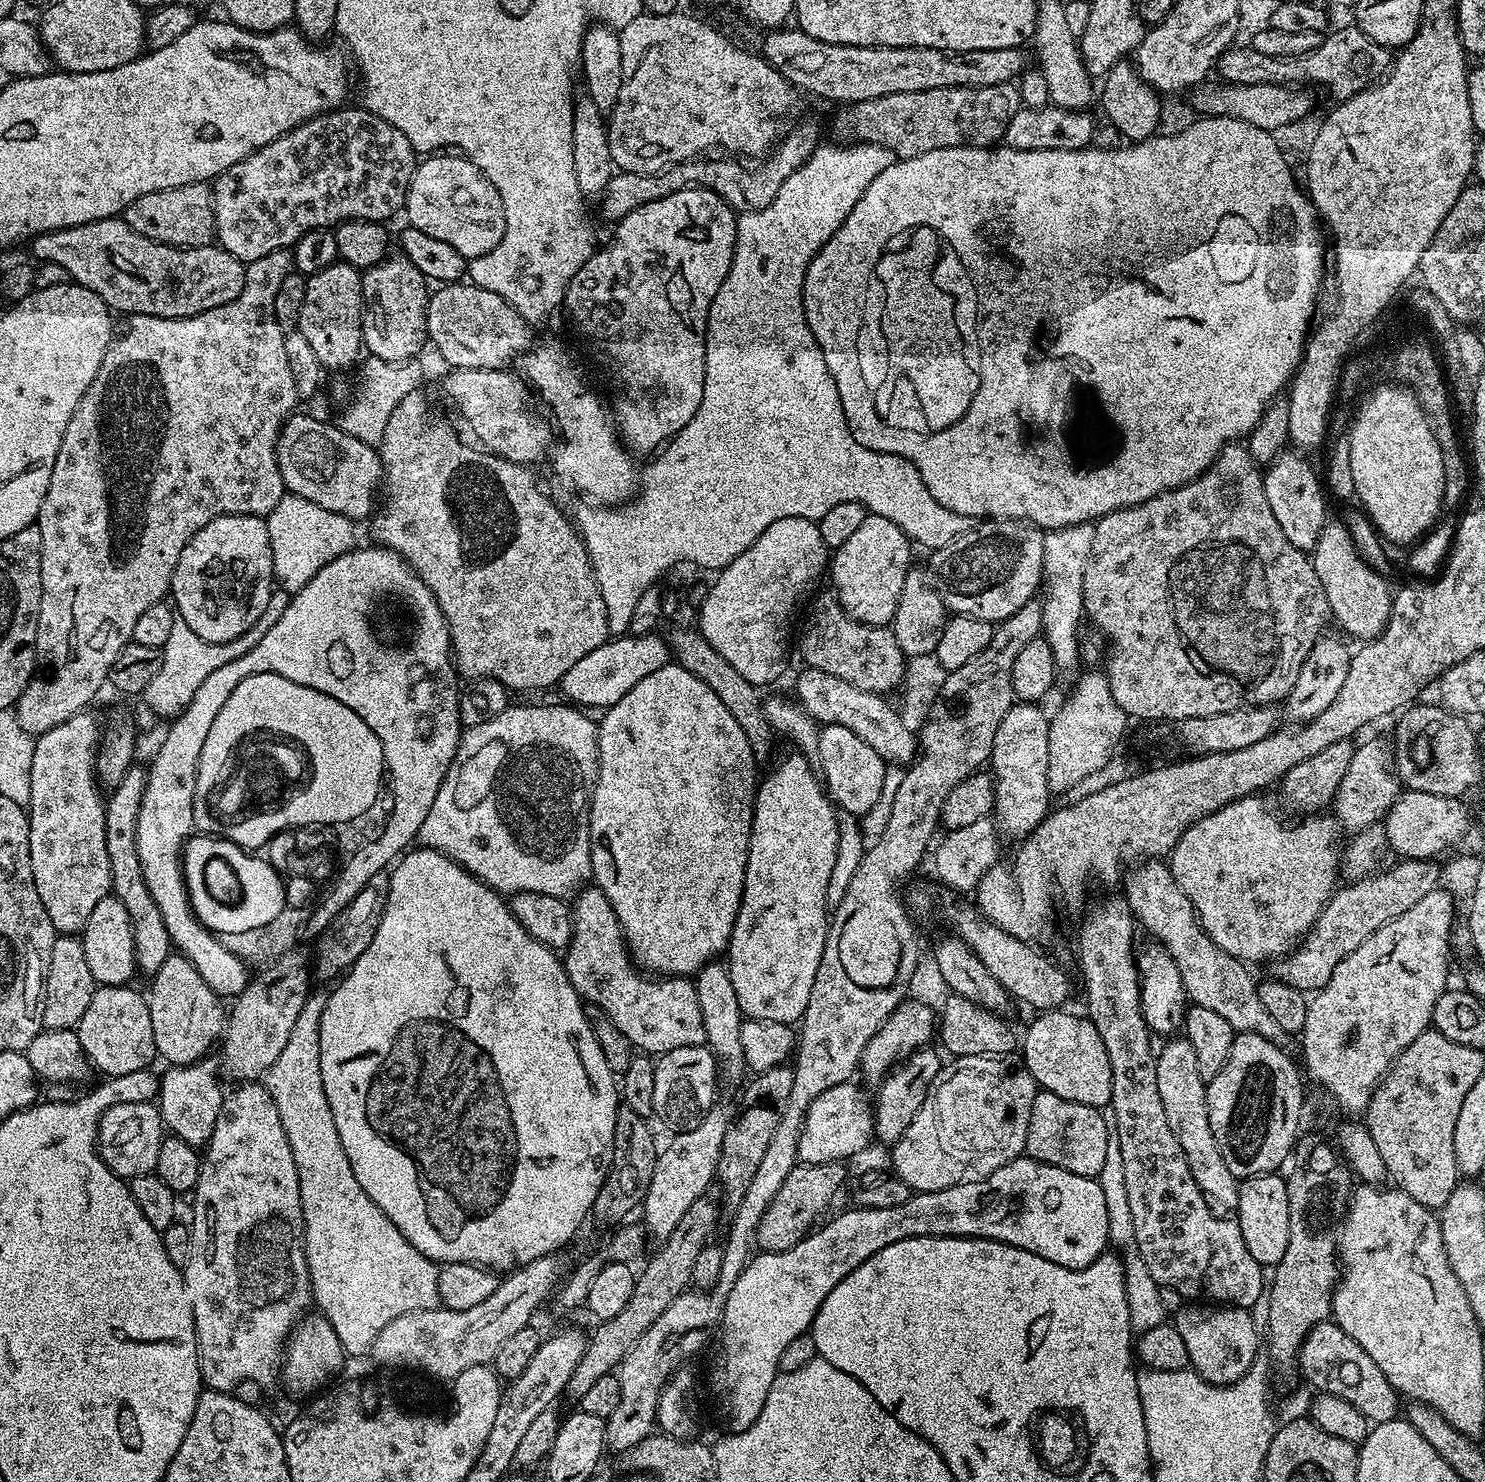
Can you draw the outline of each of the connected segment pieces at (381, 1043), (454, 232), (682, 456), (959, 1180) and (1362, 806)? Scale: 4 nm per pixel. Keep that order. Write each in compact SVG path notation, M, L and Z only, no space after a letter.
M416 846L416 847L413 847L413 848L412 848L412 849L411 849L411 850L408 850L408 851L405 851L405 852L404 852L404 853L403 853L403 855L401 855L401 856L400 856L400 857L399 857L399 859L397 859L397 860L396 860L396 861L395 861L395 864L394 864L394 867L393 867L393 868L392 868L392 869L391 869L391 872L390 872L390 894L389 894L389 895L388 895L388 901L387 901L387 902L386 902L386 910L385 910L385 911L384 911L384 913L383 913L383 914L382 914L382 922L378 922L378 930L377 930L377 931L376 931L376 933L375 933L375 934L374 934L374 938L373 938L373 939L372 939L372 941L371 941L371 942L370 942L370 946L366 946L366 950L365 950L365 951L364 951L364 952L363 952L363 953L362 953L362 955L360 955L360 956L359 956L359 958L358 958L358 959L357 959L357 960L355 960L355 962L354 962L354 963L353 963L353 964L352 964L352 965L351 965L351 966L350 966L350 967L349 967L349 968L348 968L348 969L347 969L347 972L346 972L346 975L345 975L345 976L344 976L344 977L343 977L343 979L341 979L341 980L340 980L340 981L339 981L339 983L337 983L337 984L336 984L336 985L335 985L335 987L336 987L336 986L337 986L337 988L336 988L336 989L334 989L334 990L333 990L333 989L331 989L331 992L330 992L330 995L329 995L329 998L328 998L328 1001L327 1001L327 1002L326 1002L326 1010L325 1010L325 1011L324 1011L324 1013L323 1013L323 1014L322 1014L322 1022L321 1022L321 1023L320 1023L320 1065L321 1065L321 1066L322 1066L322 1086L323 1086L323 1087L324 1087L324 1093L325 1093L325 1094L326 1094L326 1102L327 1102L327 1103L328 1103L328 1105L329 1105L329 1106L330 1106L330 1114L334 1114L334 1126L338 1126L338 1138L339 1138L339 1139L340 1139L340 1141L341 1141L341 1142L342 1142L342 1150L346 1150L346 1158L350 1158L350 1170L354 1170L354 1178L358 1178L358 1186L362 1186L362 1190L366 1190L366 1194L367 1194L367 1195L368 1195L368 1197L369 1197L369 1198L370 1198L370 1202L374 1202L374 1206L378 1206L378 1210L382 1210L382 1214L386 1214L386 1218L390 1218L390 1222L394 1222L394 1226L398 1226L398 1230L402 1230L402 1238L406 1238L406 1242L410 1242L410 1246L414 1246L414 1250L418 1250L418 1251L419 1251L419 1252L420 1252L420 1253L422 1253L422 1254L423 1254L423 1255L424 1255L424 1256L425 1256L425 1257L426 1257L426 1258L430 1258L430 1259L431 1259L431 1260L435 1260L435 1261L436 1261L436 1263L437 1263L437 1265L440 1265L440 1266L443 1266L443 1265L446 1265L446 1264L453 1264L453 1263L454 1263L454 1262L466 1262L466 1263L467 1263L467 1264L480 1264L480 1265L482 1265L482 1266L483 1266L483 1268L490 1268L490 1269L493 1269L493 1270L495 1270L495 1271L496 1271L496 1272L497 1272L497 1273L500 1273L500 1274L507 1274L507 1273L509 1273L509 1272L511 1272L511 1271L513 1271L513 1269L515 1269L515 1268L516 1268L516 1267L517 1267L517 1266L519 1266L519 1265L521 1265L521 1264L529 1264L529 1263L530 1263L530 1262L534 1262L534 1261L535 1261L535 1260L537 1260L537 1259L538 1259L538 1258L542 1258L542 1257L543 1257L543 1256L550 1256L550 1255L553 1255L553 1254L556 1254L556 1253L559 1253L559 1251L558 1251L558 1250L559 1250L559 1248L560 1248L560 1247L562 1247L562 1246L563 1246L563 1244L568 1244L568 1243L570 1243L570 1242L571 1242L571 1240L572 1240L572 1239L574 1239L574 1238L575 1238L575 1236L576 1236L576 1231L578 1231L578 1230L579 1230L579 1228L580 1228L580 1227L582 1227L582 1226L583 1226L583 1224L584 1224L584 1219L586 1219L586 1218L587 1218L587 1219L589 1219L589 1216L590 1216L590 1213L591 1213L591 1211L592 1211L592 1207L593 1207L593 1206L594 1206L594 1202L595 1202L595 1201L596 1201L596 1199L597 1199L597 1198L598 1198L598 1190L602 1190L602 1182L603 1182L603 1181L604 1181L604 1179L605 1179L605 1178L606 1178L606 1174L607 1174L607 1173L608 1173L608 1172L609 1172L609 1171L610 1171L610 1170L611 1170L611 1168L612 1168L612 1159L613 1159L613 1158L614 1158L614 1122L615 1122L615 1121L616 1121L616 1110L617 1110L617 1108L619 1108L619 1107L621 1107L621 1104L622 1104L622 1097L621 1097L621 1095L620 1095L620 1093L619 1093L619 1091L618 1091L618 1076L617 1076L617 1073L614 1073L614 1072L612 1072L612 1071L611 1071L611 1070L610 1070L610 1066L606 1066L606 1058L602 1058L602 1046L598 1046L598 1038L597 1038L597 1037L596 1037L596 1035L595 1035L595 1034L594 1034L594 1030L593 1030L593 1029L592 1029L592 1022L591 1022L591 1019L590 1019L590 1016L589 1016L589 1013L587 1013L587 1014L586 1014L586 1013L584 1013L584 1011L586 1011L586 1008L585 1008L585 1005L584 1005L584 1004L583 1004L583 1003L582 1003L582 1001L581 1001L581 998L580 998L580 995L578 995L578 993L576 993L576 991L575 991L575 990L574 990L574 986L570 986L570 978L569 978L569 977L568 977L568 975L567 975L567 974L566 974L566 970L565 970L565 969L564 969L564 962L563 962L563 959L561 959L561 957L560 957L560 956L559 956L559 955L557 955L557 953L556 953L556 952L555 952L555 951L553 951L553 949L551 949L551 948L548 948L548 947L546 947L546 946L545 946L545 945L544 945L544 944L543 944L543 943L542 943L542 942L538 942L538 941L537 941L537 940L536 940L536 939L534 939L534 938L533 938L533 936L531 936L531 935L530 935L530 934L529 934L529 933L528 933L528 932L527 932L527 931L526 931L526 930L525 930L525 928L523 928L523 926L521 926L521 924L520 924L520 923L519 923L519 922L518 922L518 918L514 918L514 914L513 914L513 913L512 913L512 910L511 910L511 907L510 907L510 904L509 904L509 901L508 901L508 900L507 900L507 899L505 899L505 897L504 897L504 896L503 896L503 895L501 895L501 893L499 893L499 892L497 892L497 891L496 891L496 889L494 889L494 888L492 888L492 887L491 887L491 886L489 886L489 884L486 884L486 883L484 883L484 881L483 881L483 880L479 880L479 878L477 878L477 877L476 877L476 876L471 876L471 874L469 874L469 872L467 872L467 870L466 870L466 869L465 869L465 868L464 868L464 867L463 867L463 866L462 866L462 865L461 865L461 864L455 864L455 862L453 862L453 861L452 861L452 860L451 860L451 858L449 858L449 857L448 857L448 856L443 856L443 855L442 855L442 854L441 854L441 852L436 852L436 851L435 851L435 850L434 850L434 849L432 849L432 848L426 848L426 847L423 847L423 846Z
M432 154L417 163L408 187L407 212L411 227L450 242L465 258L493 252L506 230L506 214L498 190L478 166L460 154Z
M847 142L848 144L821 143L810 154L810 158L786 182L782 182L782 190L774 198L774 202L748 210L745 216L741 215L736 222L736 249L732 259L732 268L726 274L722 286L718 286L718 294L714 294L714 302L710 302L708 311L708 329L706 330L706 378L704 379L704 393L702 394L702 406L698 406L698 414L690 418L682 430L673 436L667 444L663 445L662 451L655 457L653 464L643 465L638 476L638 491L631 500L621 503L619 506L604 506L608 508L588 508L578 519L578 531L583 539L588 557L592 563L592 569L596 575L596 581L602 594L602 602L606 602L606 618L608 619L608 631L612 634L624 634L628 632L630 618L634 615L634 606L639 602L639 596L646 589L655 585L663 572L668 572L679 560L689 560L700 568L714 568L721 570L736 558L763 533L772 522L780 518L804 518L820 521L822 514L827 514L838 502L858 502L869 513L882 518L890 518L894 526L906 534L913 545L935 550L944 548L950 542L958 539L963 532L968 532L974 527L971 516L954 514L954 510L946 510L930 490L926 490L926 482L922 482L922 474L908 460L901 456L886 454L878 450L870 450L862 446L854 438L850 426L846 422L846 414L842 410L842 398L838 398L838 386L834 386L834 378L830 370L826 370L826 358L822 358L822 350L806 322L804 313L804 279L810 262L830 242L830 238L846 222L846 214L858 206L858 198L866 194L866 186L886 170L893 162L893 154L889 148L883 148L877 144L861 144L859 142Z
M958 1056L949 1059L941 1067L928 1097L922 1102L922 1110L918 1110L916 1115L919 1123L911 1124L907 1138L890 1148L891 1167L895 1175L900 1176L913 1193L946 1190L950 1186L978 1182L1024 1152L1030 1110L1034 1106L1038 1085L1023 1063L1012 1062L999 1056Z
M1368 740L1357 747L1352 753L1352 761L1342 777L1342 786L1338 786L1334 801L1334 815L1337 824L1345 833L1351 834L1358 830L1366 830L1366 826L1379 824L1387 816L1390 806L1400 795L1402 785L1396 779L1394 760L1384 749L1380 740Z

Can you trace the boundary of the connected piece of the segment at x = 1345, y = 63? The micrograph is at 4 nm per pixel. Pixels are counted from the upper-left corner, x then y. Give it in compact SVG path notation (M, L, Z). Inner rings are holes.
M1355 26L1329 31L1317 48L1297 56L1271 56L1254 47L1231 46L1219 56L1218 72L1229 84L1324 84L1333 101L1349 100L1364 88L1370 88L1387 73L1393 53L1374 42L1363 30ZM1329 35L1329 36L1328 36Z

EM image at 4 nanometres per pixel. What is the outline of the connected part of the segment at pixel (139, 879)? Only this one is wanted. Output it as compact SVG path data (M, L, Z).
M133 766L126 770L122 782L118 782L118 786L111 789L107 797L104 805L104 821L106 822L106 854L110 854L111 895L116 896L118 902L126 906L126 914L130 914L136 966L141 973L145 972L145 977L151 978L173 951L173 947L170 934L166 934L166 924L162 922L162 914L159 913L158 906L150 895L150 886L146 886L146 878L142 874L142 862L138 862L136 827L147 777L148 773L143 767Z

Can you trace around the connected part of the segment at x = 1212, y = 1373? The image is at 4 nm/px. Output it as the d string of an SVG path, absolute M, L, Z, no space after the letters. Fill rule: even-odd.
M1188 1302L1174 1314L1174 1326L1182 1334L1182 1342L1186 1342L1189 1365L1206 1382L1232 1384L1245 1376L1256 1362L1258 1325L1247 1308Z

